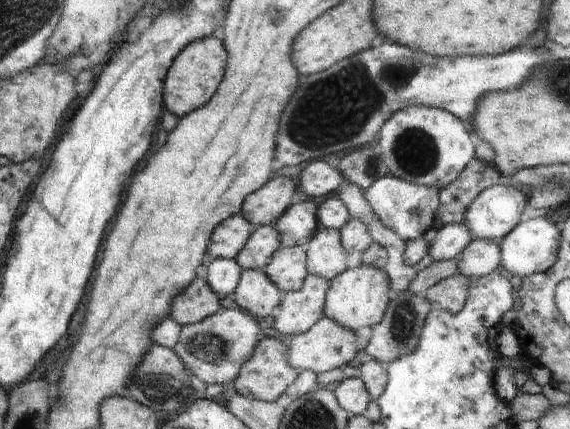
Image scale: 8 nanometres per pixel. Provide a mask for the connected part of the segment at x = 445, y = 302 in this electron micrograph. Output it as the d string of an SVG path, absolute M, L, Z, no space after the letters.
M455 274L438 281L423 291L423 298L432 306L438 306L449 313L459 313L469 295L469 277Z

